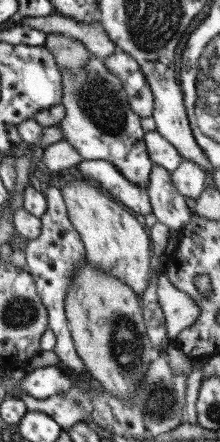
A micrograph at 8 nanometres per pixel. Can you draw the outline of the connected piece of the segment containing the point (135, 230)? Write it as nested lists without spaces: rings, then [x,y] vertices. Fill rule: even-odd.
[[[76,177],[67,181],[59,190],[70,224],[81,240],[85,261],[94,269],[100,269],[130,287],[136,297],[142,296],[149,287],[148,265],[151,241],[142,224],[136,221],[130,210],[112,201],[108,193],[104,193],[100,187],[94,186],[86,179],[78,180]]]

